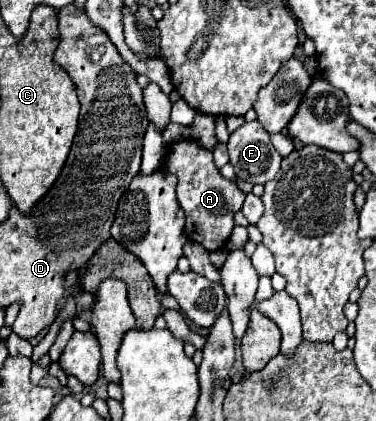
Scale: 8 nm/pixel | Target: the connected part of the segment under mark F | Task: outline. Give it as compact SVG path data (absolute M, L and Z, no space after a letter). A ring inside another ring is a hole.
M258 120L246 122L230 134L228 156L236 176L250 184L266 184L272 180L282 160L270 142L270 134Z

